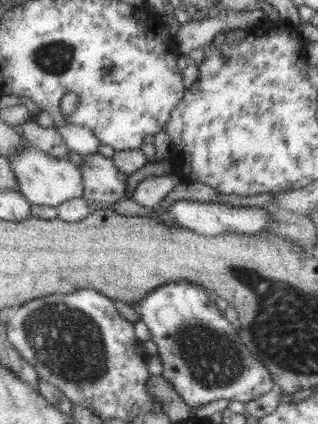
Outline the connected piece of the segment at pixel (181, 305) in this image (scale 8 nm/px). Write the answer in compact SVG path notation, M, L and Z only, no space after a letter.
M181 280L151 289L132 305L133 311L146 325L150 339L157 346L156 353L162 363L162 377L189 407L199 407L217 399L245 403L267 393L274 384L268 369L245 347L237 327L229 323L223 312L209 301L207 294L200 285Z

